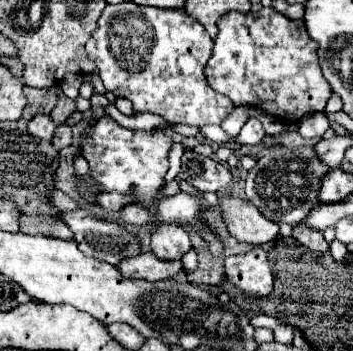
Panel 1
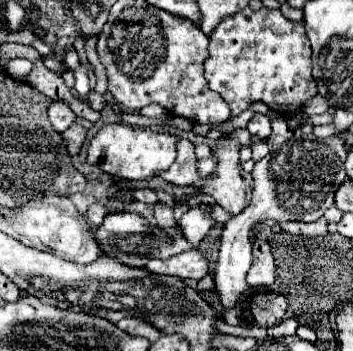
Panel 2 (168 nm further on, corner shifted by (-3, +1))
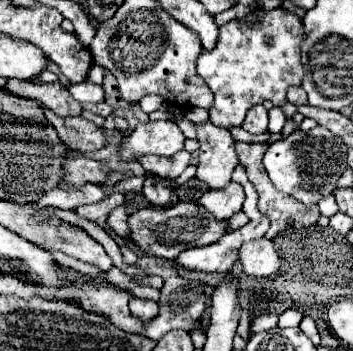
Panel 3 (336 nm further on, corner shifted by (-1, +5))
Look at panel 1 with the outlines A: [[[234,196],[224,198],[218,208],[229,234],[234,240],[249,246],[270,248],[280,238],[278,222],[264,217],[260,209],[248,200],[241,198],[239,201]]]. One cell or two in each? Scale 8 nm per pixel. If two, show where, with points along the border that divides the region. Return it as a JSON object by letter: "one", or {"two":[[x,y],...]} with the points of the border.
{"A":"one"}

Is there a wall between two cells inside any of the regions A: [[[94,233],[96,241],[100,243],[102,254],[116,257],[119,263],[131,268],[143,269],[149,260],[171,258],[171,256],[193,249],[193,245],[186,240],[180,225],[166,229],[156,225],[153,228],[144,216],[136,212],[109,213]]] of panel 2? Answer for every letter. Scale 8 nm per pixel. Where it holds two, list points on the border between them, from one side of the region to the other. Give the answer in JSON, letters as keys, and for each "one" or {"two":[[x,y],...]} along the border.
{"A":"one"}

